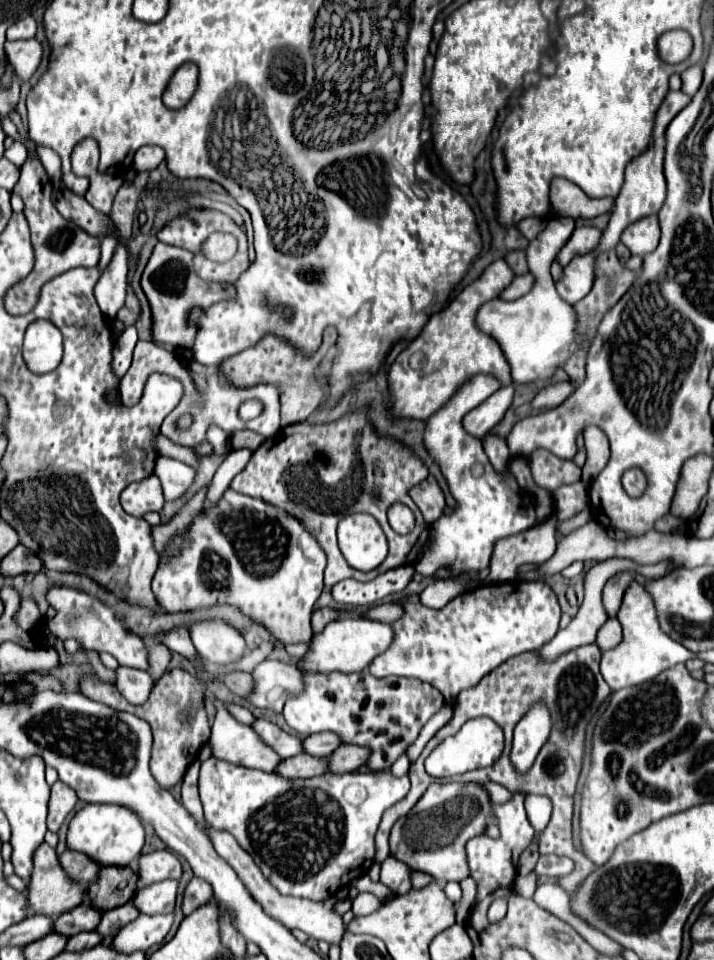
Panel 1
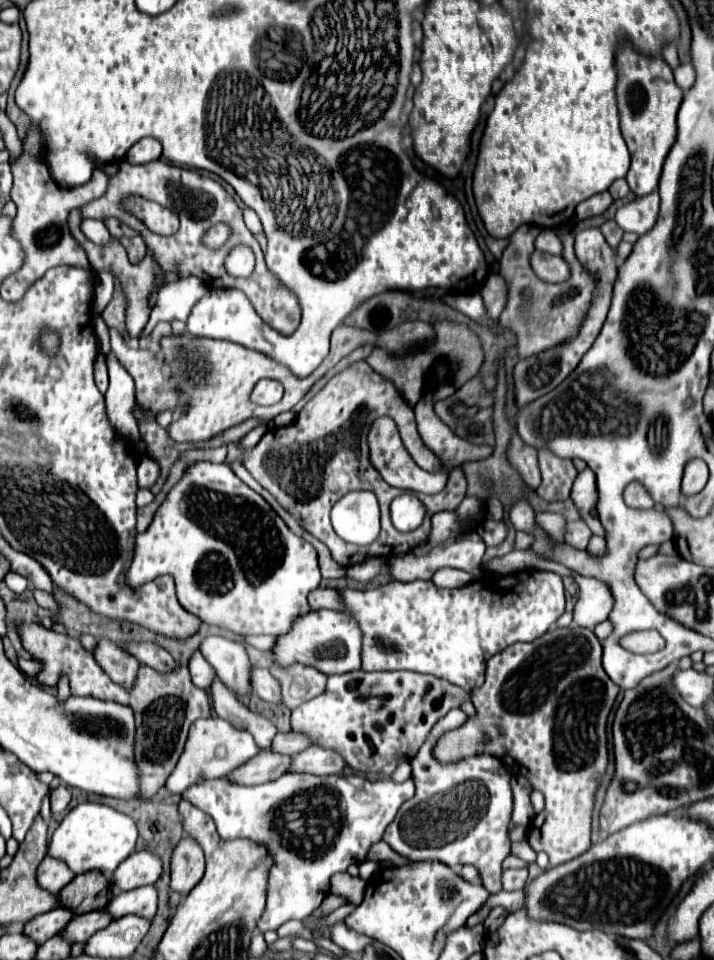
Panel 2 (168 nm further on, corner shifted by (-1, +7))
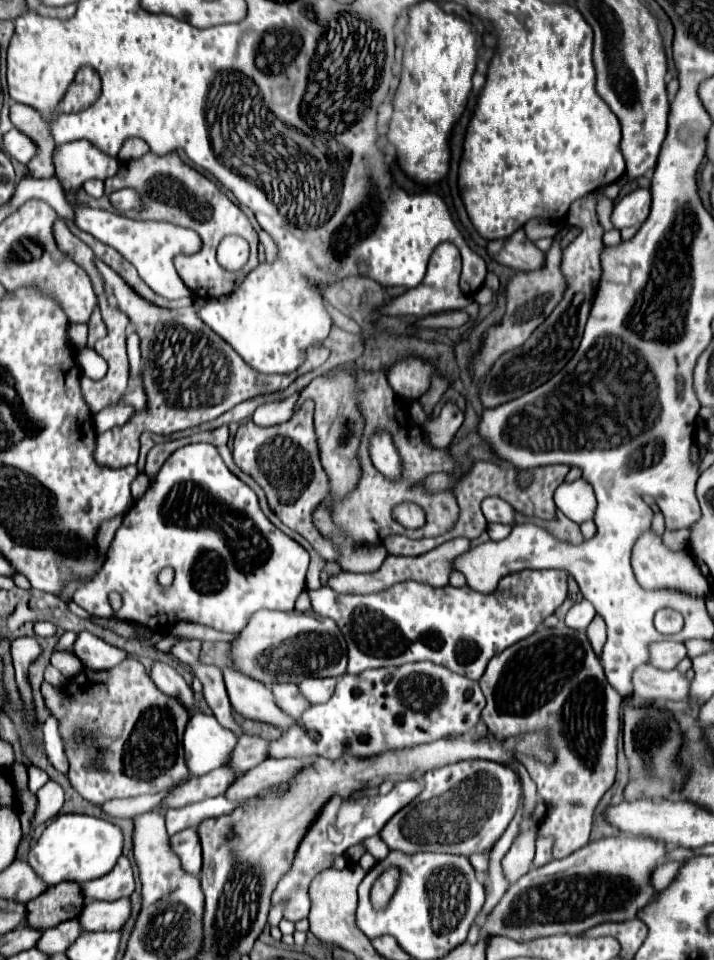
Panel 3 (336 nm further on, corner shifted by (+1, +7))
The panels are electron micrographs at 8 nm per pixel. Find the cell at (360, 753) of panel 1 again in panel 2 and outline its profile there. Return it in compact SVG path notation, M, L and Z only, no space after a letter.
M311 746L291 758L291 766L287 772L307 772L317 776L329 776L329 774L341 774L345 768L343 758L337 754L331 754L331 750L319 750L319 746Z

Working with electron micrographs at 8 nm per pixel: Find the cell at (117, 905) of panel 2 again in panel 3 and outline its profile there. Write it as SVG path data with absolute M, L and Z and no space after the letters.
M121 898L115 902L89 900L79 916L83 930L121 930L131 918L131 900Z

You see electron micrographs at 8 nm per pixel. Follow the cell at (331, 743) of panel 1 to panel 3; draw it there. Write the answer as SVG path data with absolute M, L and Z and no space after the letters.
M243 734L239 738L227 766L231 766L233 770L243 774L243 772L255 768L257 764L261 764L261 760L267 760L267 752L269 752L269 740L265 740L261 736Z

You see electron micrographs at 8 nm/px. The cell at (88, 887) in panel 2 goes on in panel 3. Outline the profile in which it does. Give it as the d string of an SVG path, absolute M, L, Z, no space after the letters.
M61 882L27 904L27 924L37 930L47 930L59 922L77 918L83 906L85 896L81 886L77 882Z

